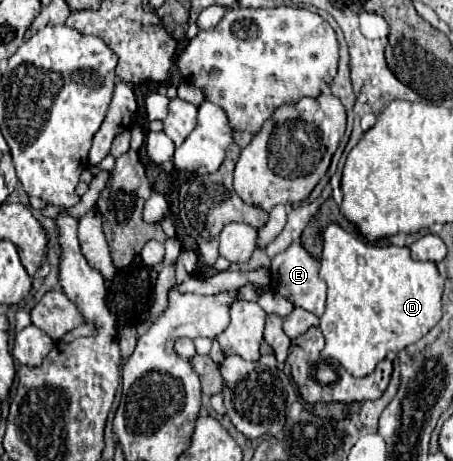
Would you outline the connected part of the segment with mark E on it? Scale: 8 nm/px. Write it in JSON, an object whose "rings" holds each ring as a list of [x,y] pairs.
{"rings":[[[299,243],[289,245],[283,253],[273,257],[269,271],[271,271],[273,291],[287,297],[295,307],[301,307],[317,317],[323,315],[323,311],[325,311],[325,283],[319,279],[319,261],[315,257],[311,257]]]}

